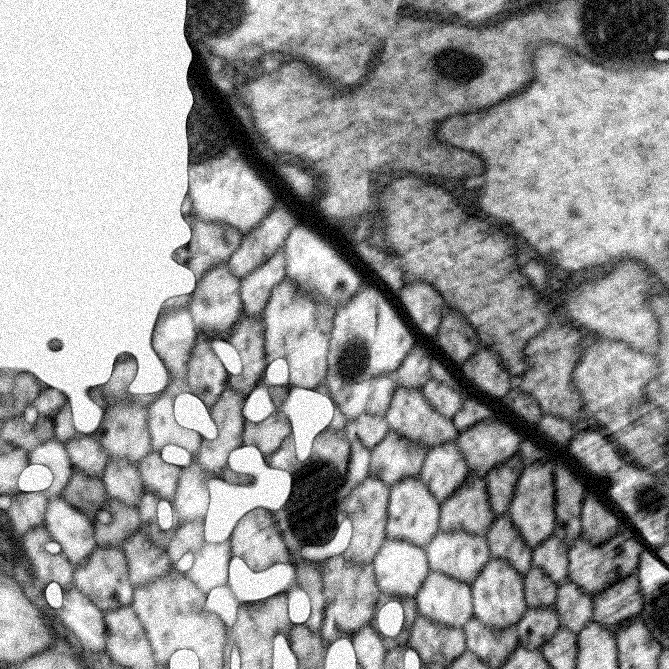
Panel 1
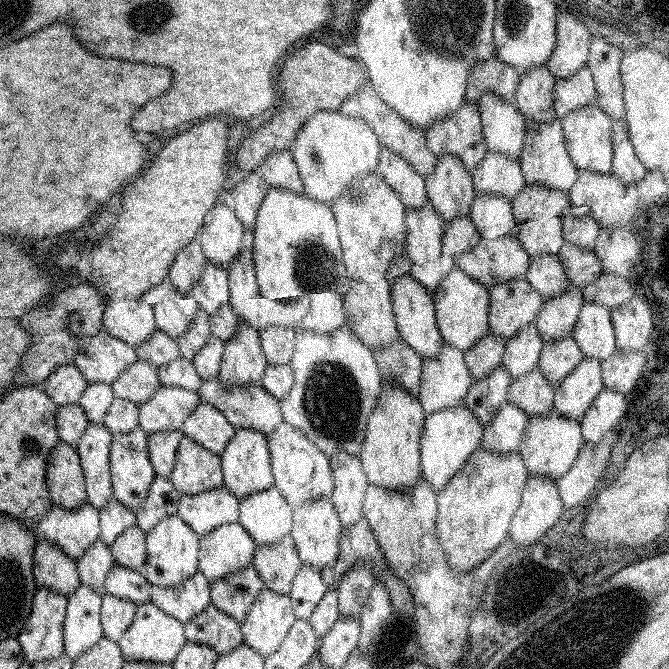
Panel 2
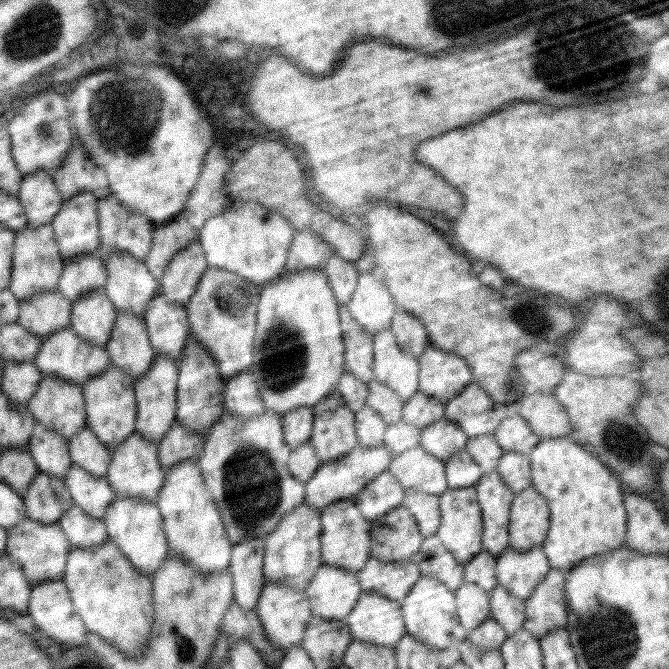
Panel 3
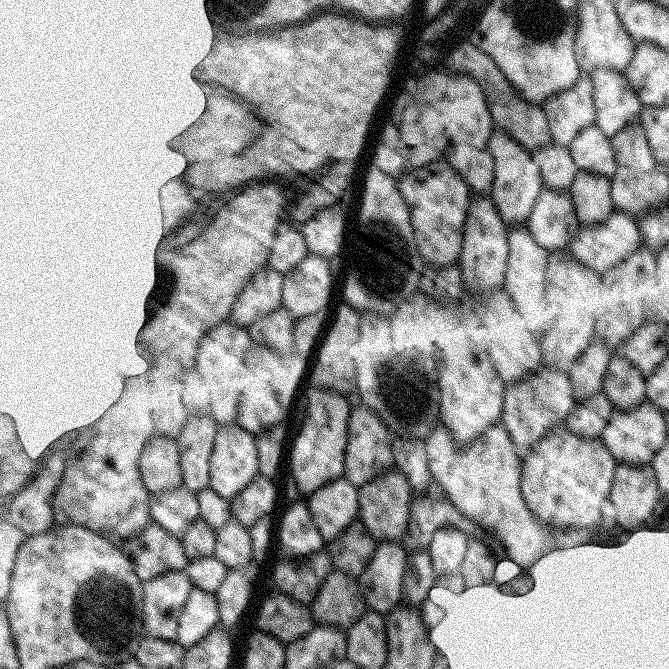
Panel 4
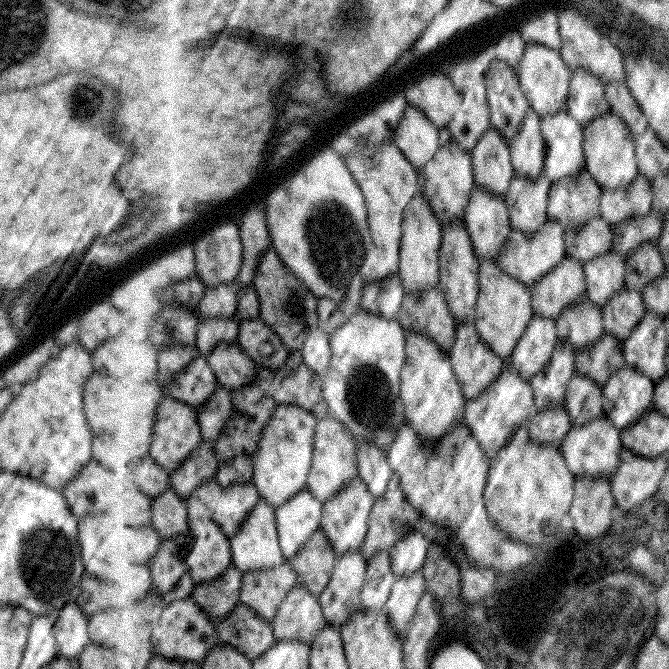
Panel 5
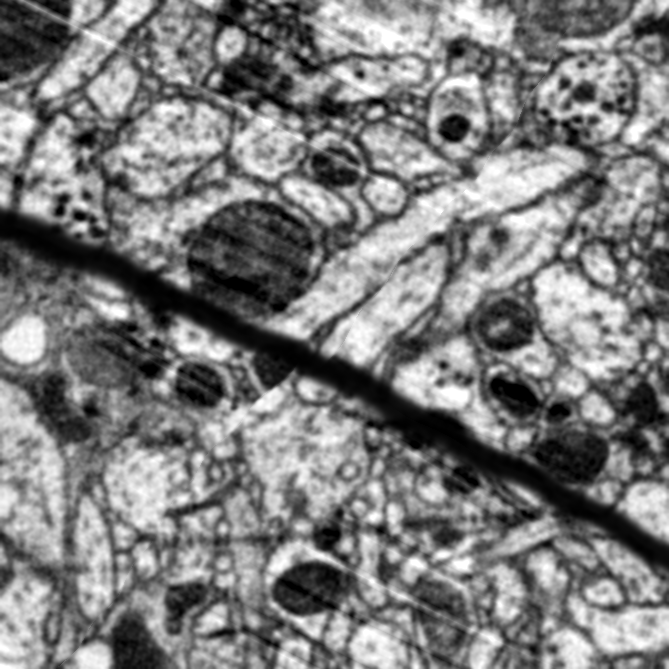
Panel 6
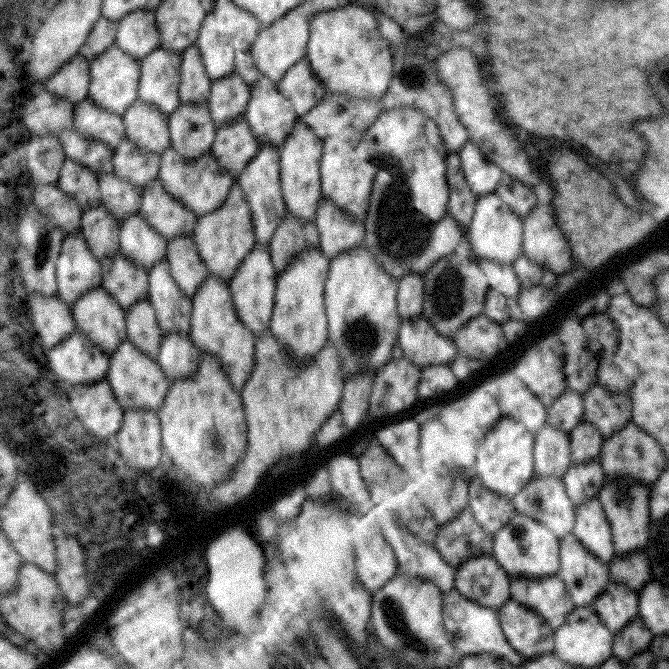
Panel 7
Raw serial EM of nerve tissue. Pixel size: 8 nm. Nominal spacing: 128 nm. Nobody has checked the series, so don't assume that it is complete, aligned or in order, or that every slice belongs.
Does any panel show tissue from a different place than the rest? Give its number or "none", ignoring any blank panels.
6

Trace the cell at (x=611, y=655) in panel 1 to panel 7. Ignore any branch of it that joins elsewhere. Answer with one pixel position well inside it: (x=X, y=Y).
(x=591, y=525)

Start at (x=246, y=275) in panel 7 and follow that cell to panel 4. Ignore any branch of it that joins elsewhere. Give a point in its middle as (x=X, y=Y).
(x=513, y=352)

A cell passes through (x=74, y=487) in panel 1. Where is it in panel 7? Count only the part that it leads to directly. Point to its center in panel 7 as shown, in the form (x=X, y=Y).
(x=125, y=279)

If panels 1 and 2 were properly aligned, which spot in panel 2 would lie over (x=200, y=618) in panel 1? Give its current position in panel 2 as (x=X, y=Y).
(x=462, y=515)

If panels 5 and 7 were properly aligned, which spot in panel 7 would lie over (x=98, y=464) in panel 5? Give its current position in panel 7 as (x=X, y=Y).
(x=625, y=440)

